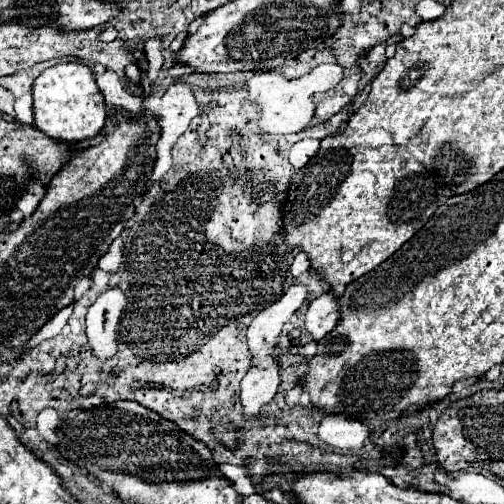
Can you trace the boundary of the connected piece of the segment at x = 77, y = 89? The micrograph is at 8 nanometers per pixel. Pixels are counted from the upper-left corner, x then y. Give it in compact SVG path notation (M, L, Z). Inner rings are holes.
M81 62L55 64L37 76L33 84L33 124L45 136L63 142L87 140L105 126L105 118L105 102L89 66Z

